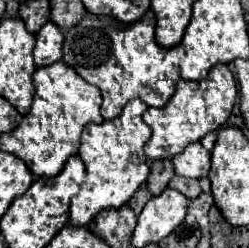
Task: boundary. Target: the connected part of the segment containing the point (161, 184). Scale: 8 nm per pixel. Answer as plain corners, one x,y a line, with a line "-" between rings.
153,160
151,162
151,172
149,172
149,178
147,178
149,192
153,196
159,196
167,188
167,184
173,176
175,176
175,172
173,172
171,160

